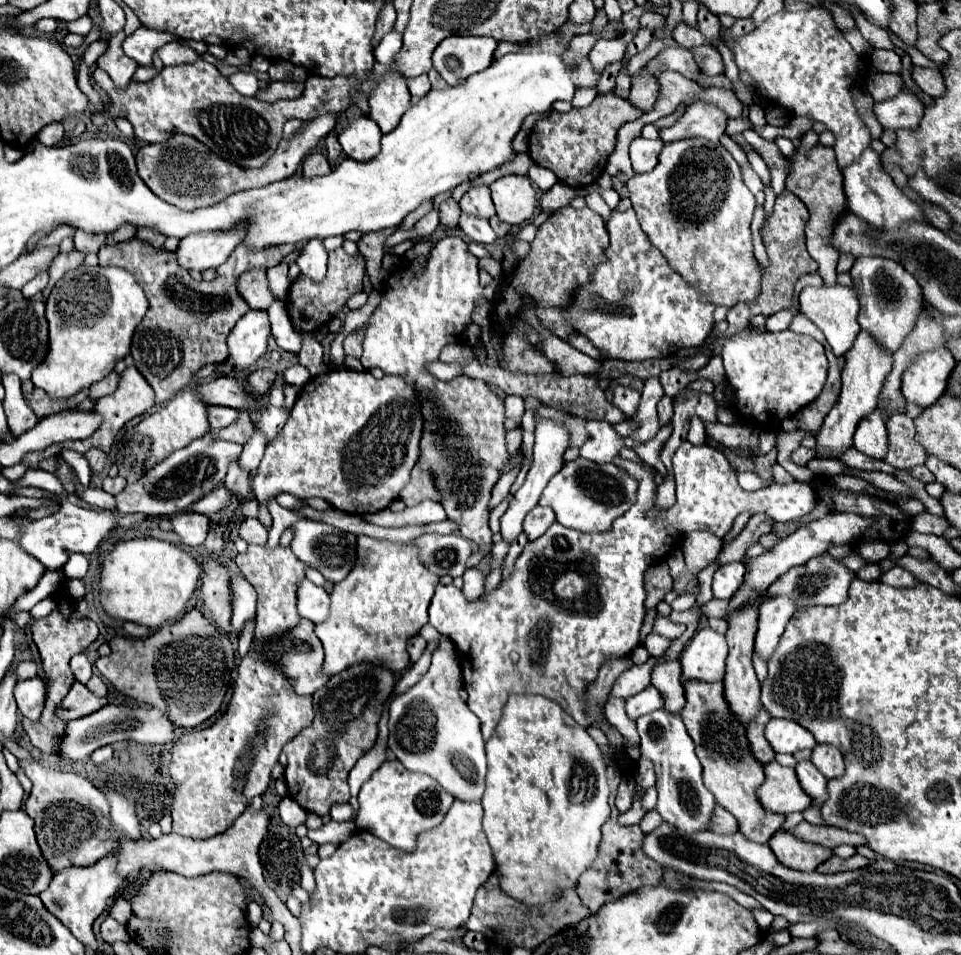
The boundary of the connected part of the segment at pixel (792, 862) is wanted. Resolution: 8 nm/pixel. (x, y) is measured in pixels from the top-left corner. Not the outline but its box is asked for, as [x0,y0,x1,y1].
[769,830,833,870]

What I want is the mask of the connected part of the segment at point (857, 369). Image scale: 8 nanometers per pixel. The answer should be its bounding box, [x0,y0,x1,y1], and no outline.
[817,330,893,454]

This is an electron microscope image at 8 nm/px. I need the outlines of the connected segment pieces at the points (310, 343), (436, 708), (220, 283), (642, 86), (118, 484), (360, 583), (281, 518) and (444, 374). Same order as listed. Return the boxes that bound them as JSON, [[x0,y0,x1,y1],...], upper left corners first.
[[297,333,329,377],[389,638,485,802],[99,236,295,406],[629,68,659,112],[103,476,125,494],[315,534,439,674],[267,500,307,546],[429,362,461,380]]

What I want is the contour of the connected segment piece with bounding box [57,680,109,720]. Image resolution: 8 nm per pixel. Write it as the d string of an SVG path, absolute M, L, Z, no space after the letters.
M75 680L73 688L65 696L65 702L61 702L63 708L57 714L61 714L61 718L65 718L65 720L79 720L79 718L85 718L85 716L101 710L107 704L109 704L107 698L93 694L85 684Z

